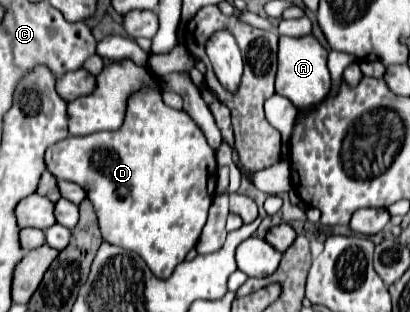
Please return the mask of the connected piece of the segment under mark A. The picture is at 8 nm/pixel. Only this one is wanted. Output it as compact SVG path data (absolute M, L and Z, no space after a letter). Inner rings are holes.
M310 34L308 36L300 36L300 38L280 36L280 48L278 48L277 52L278 74L276 74L276 92L280 96L286 96L296 108L306 108L310 104L316 104L316 102L310 102L310 100L322 100L324 94L332 88L332 84L330 84L330 72L326 68L326 58L328 58L328 52Z

